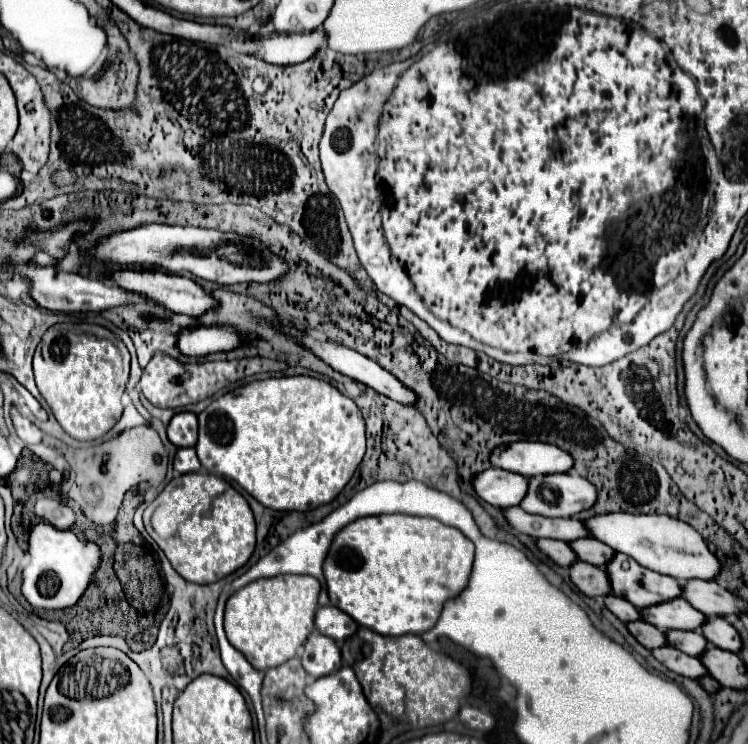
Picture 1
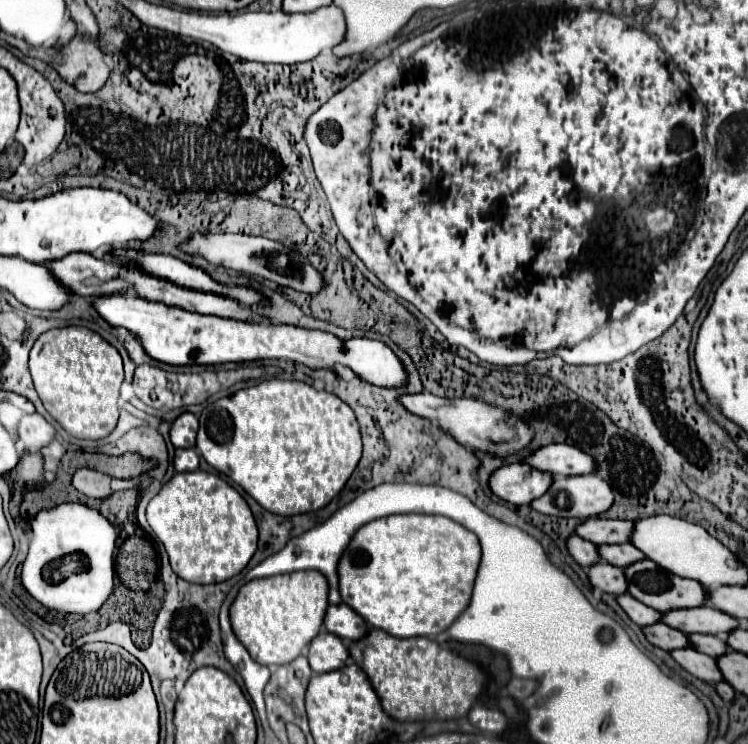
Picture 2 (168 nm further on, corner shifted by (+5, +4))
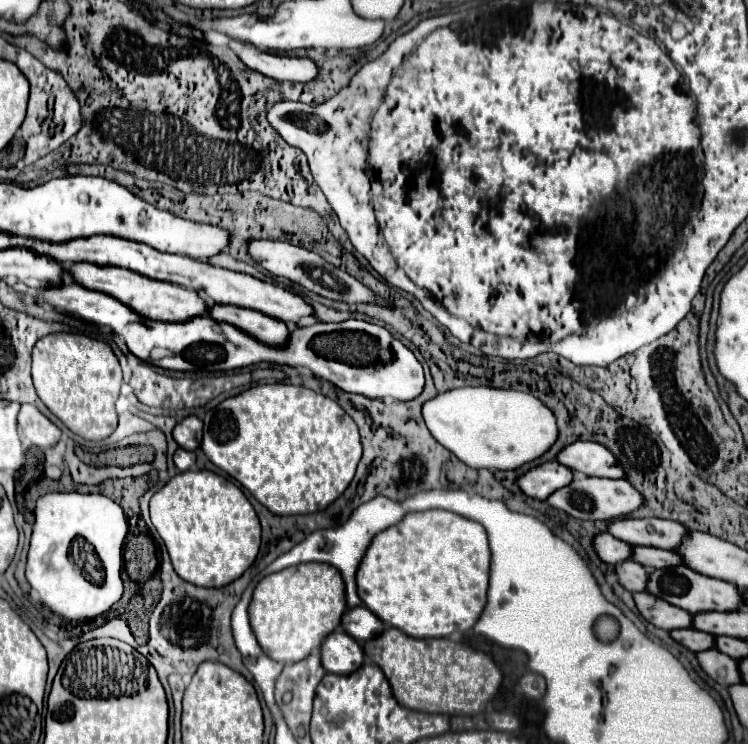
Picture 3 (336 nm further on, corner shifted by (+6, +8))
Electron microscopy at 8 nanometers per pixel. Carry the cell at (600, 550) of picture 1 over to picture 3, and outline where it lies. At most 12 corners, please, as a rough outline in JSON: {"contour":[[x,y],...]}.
{"contour":[[636,546],[632,560],[654,568],[684,564],[672,550]]}

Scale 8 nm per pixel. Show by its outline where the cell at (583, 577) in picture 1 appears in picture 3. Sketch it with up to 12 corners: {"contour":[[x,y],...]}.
{"contour":[[626,560],[616,566],[620,584],[632,594],[646,590],[648,568]]}

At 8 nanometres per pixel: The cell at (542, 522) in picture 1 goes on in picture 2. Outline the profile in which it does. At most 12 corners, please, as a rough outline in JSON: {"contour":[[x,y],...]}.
{"contour":[[589,518],[575,534],[593,544],[629,542],[633,522]]}

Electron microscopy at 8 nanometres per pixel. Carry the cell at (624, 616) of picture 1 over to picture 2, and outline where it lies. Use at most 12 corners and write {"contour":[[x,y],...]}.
{"contour":[[631,594],[617,596],[617,604],[637,626],[661,620],[661,612],[641,604]]}

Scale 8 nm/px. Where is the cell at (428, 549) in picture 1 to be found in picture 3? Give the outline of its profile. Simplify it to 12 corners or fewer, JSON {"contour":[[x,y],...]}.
{"contour":[[404,516],[358,568],[388,626],[444,638],[486,604],[484,526]]}

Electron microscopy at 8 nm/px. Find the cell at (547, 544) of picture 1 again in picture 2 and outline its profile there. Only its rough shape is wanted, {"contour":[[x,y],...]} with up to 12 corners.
{"contour":[[579,536],[567,538],[567,552],[579,566],[597,560],[597,546]]}

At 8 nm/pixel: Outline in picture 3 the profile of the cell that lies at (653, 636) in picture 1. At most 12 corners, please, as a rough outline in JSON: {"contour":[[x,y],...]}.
{"contour":[[680,628],[672,638],[692,652],[716,648],[714,638],[696,628]]}

